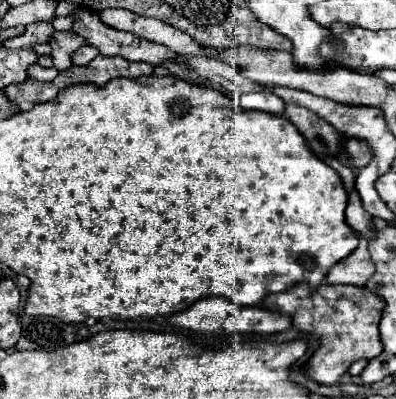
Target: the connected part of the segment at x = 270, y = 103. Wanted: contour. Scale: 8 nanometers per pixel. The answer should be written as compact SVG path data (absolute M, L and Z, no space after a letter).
M261 89L261 91L253 91L253 93L241 95L241 105L245 109L259 109L259 111L277 113L277 115L283 113L283 99L279 99L269 89Z

